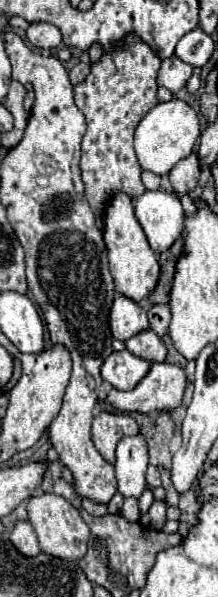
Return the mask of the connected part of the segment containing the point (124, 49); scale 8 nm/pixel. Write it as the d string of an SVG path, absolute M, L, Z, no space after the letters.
M127 33L117 45L113 45L111 51L103 51L101 59L97 63L91 63L89 75L85 77L83 83L75 85L75 105L83 111L87 119L87 133L83 137L83 149L81 149L81 175L85 183L85 197L95 211L97 225L103 227L101 223L101 211L105 201L117 193L125 191L131 197L139 197L145 193L145 187L141 183L141 165L137 161L135 149L133 149L133 133L139 121L145 117L145 113L157 105L157 71L159 71L161 59L159 55L145 43L141 41L135 33Z

